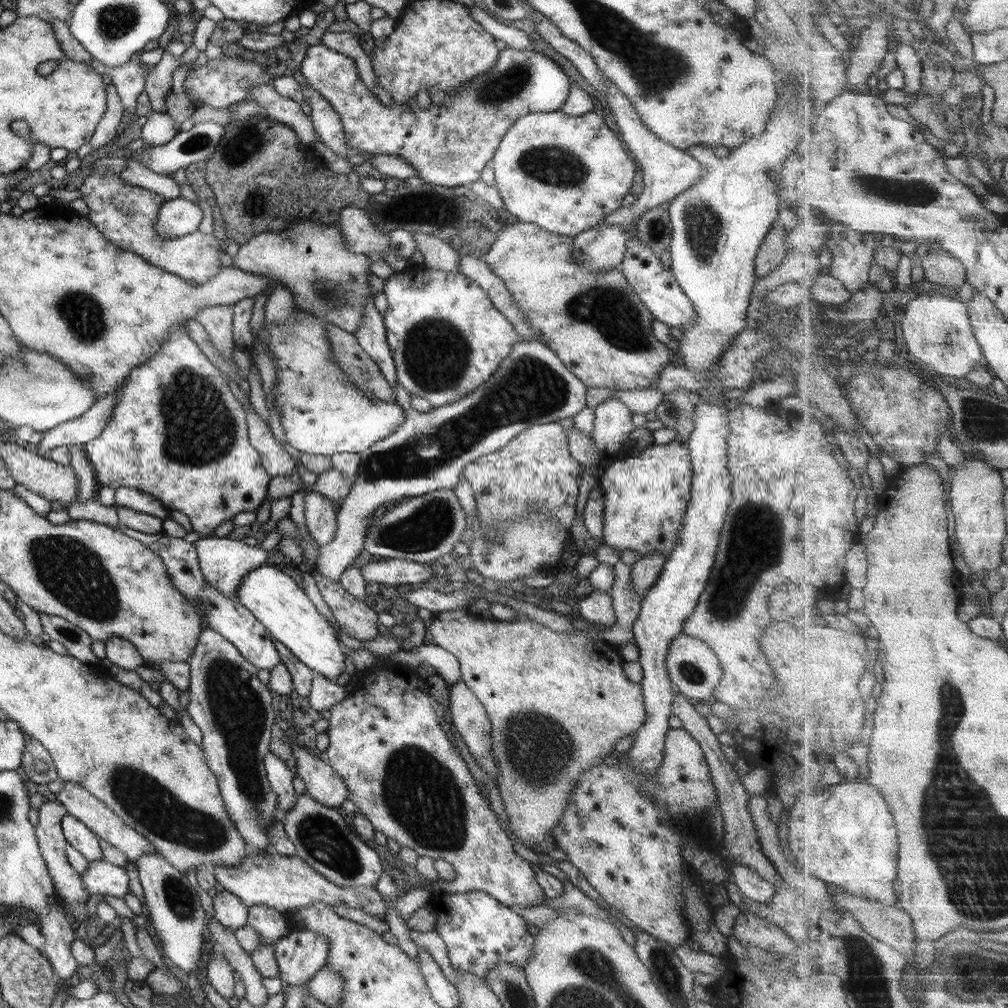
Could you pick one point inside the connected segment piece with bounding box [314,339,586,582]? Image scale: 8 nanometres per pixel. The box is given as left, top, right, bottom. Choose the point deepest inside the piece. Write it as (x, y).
(428, 452)

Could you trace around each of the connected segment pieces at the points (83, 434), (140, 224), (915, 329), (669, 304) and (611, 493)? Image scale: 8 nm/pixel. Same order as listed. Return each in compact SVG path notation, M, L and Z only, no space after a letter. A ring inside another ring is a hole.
M119 385L115 391L103 396L103 399L95 401L91 408L87 412L83 412L79 418L67 420L63 424L43 432L43 436L37 444L37 454L43 454L57 446L82 447L83 444L93 440L101 432L103 425L109 422L119 388L123 388L123 385Z
M93 171L83 179L80 187L81 200L88 208L87 219L104 239L117 248L135 253L153 266L182 278L192 280L194 285L207 282L215 276L222 266L219 263L219 245L212 234L200 231L191 234L162 239L154 224L164 203L162 196L144 188L127 184L118 173L113 171Z
M923 293L905 306L901 323L911 359L928 371L965 381L965 376L974 366L982 366L979 360L985 356L975 337L974 326L970 323L968 304L959 298Z
M627 235L626 247L619 269L625 282L632 288L641 304L649 311L652 319L659 320L665 326L681 326L683 328L694 319L691 303L679 288L670 268L665 268L659 261L659 257L637 236L630 238Z
M675 440L660 445L653 442L633 452L625 442L613 455L601 455L601 461L597 487L603 490L602 542L615 550L633 550L642 557L658 552L667 558L676 545L680 522L690 499L692 464L686 445Z

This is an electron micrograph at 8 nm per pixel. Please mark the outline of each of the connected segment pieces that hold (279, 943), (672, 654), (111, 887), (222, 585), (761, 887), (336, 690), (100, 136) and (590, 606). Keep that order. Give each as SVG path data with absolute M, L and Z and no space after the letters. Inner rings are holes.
M308 930L291 931L287 936L281 937L272 944L273 953L275 953L275 963L277 963L278 977L287 986L304 984L317 971L325 965L327 960L326 940L318 934L313 934Z
M679 633L679 636L670 640L665 664L668 679L672 682L673 687L688 700L699 707L704 707L705 703L712 698L713 689L722 675L719 661L709 647L691 635Z
M102 859L89 863L80 875L81 885L89 895L108 895L123 899L128 894L128 877L125 869L109 864Z
M209 536L193 543L196 550L198 567L207 586L218 590L225 598L236 601L236 593L245 578L252 570L259 568L267 560L267 551L258 545L247 545L242 540L231 540L225 537Z
M733 865L730 868L730 876L739 892L755 902L766 903L776 892L773 885L763 881L761 876L746 866Z
M314 674L311 679L310 691L305 698L309 708L321 713L341 702L352 691L347 690L346 681L331 681L320 674Z
M108 80L105 83L105 112L101 120L96 124L93 136L91 136L89 145L92 150L101 149L102 146L109 146L115 133L121 127L121 112L124 106L115 90L115 87Z
M585 590L582 599L576 602L578 615L587 623L603 625L609 628L615 622L612 598L607 592Z

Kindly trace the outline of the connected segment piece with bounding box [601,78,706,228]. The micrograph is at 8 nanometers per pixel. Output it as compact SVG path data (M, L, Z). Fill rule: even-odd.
M607 78L604 80L604 85L606 86L606 94L603 99L609 105L615 125L617 125L615 128L620 131L620 138L625 149L633 155L634 162L639 164L644 187L641 193L635 196L633 204L628 207L616 208L612 213L602 218L601 224L616 224L627 228L631 222L637 222L640 216L648 210L658 207L663 202L671 202L678 194L693 186L698 178L706 172L706 168L701 166L698 160L686 154L684 150L673 148L668 142L659 140L639 120L632 104L617 90L617 87Z

